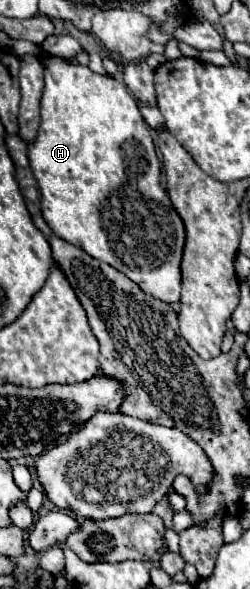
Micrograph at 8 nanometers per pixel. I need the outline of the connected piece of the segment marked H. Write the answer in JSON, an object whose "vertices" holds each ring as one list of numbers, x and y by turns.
{"vertices":[[47,56,41,58,40,61,44,73,44,91,42,101,40,101,40,131,34,139,34,143,28,145,28,159,30,159,30,167,34,171,34,177,40,183,40,193,42,193,40,209,42,209,44,221,50,225,54,235,58,235,60,239,90,253,94,259,112,265,114,269,124,273,128,279,138,283,144,293,156,297,156,299,162,299,166,303,180,301,180,259,182,259,182,249,184,249,184,225,182,225,182,219,178,217,178,213,174,211,174,207,168,199,168,193,160,185,160,161,154,151,150,127,146,125,146,121,140,115,136,99,132,97,132,93,128,91,128,87,124,83,120,83,108,75,98,75,84,65,70,65,66,59,56,56]]}

